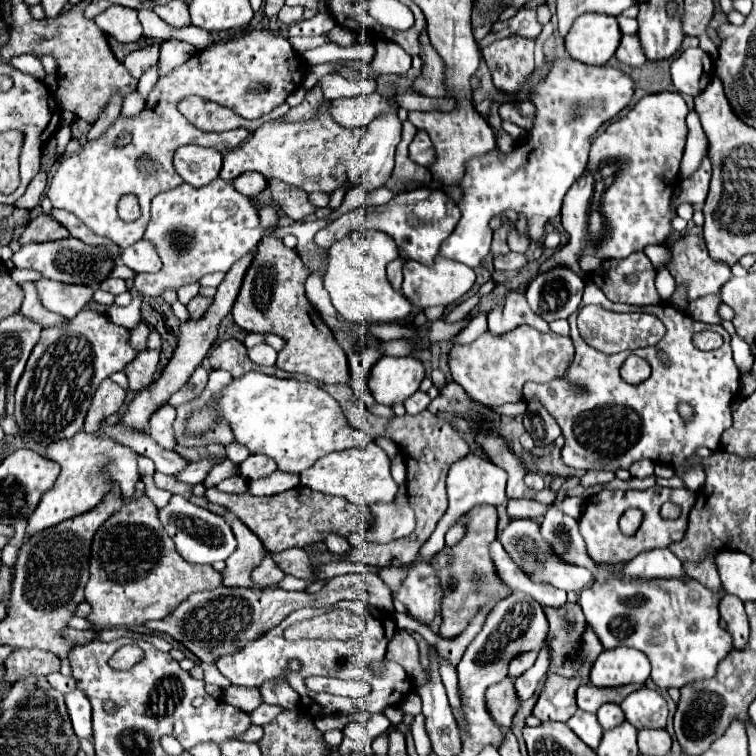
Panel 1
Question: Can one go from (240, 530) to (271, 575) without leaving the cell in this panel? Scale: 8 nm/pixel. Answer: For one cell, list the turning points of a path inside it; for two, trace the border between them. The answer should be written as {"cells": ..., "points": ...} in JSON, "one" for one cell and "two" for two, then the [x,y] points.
{"cells":"two","points":[[255,587],[251,574],[262,562],[264,555],[268,553]]}

